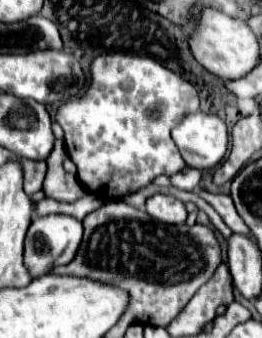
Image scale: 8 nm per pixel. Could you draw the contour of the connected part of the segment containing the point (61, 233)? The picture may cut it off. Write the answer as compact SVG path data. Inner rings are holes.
M48 214L34 218L28 226L26 240L24 240L24 266L30 274L30 278L38 278L44 274L50 274L50 270L58 264L68 264L78 252L78 246L82 242L82 222L64 216L64 214Z

